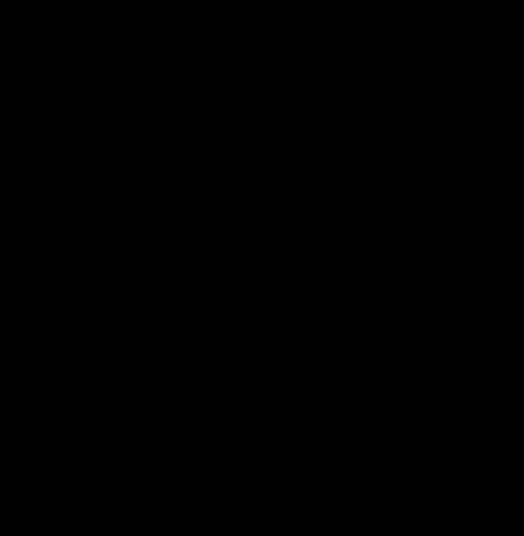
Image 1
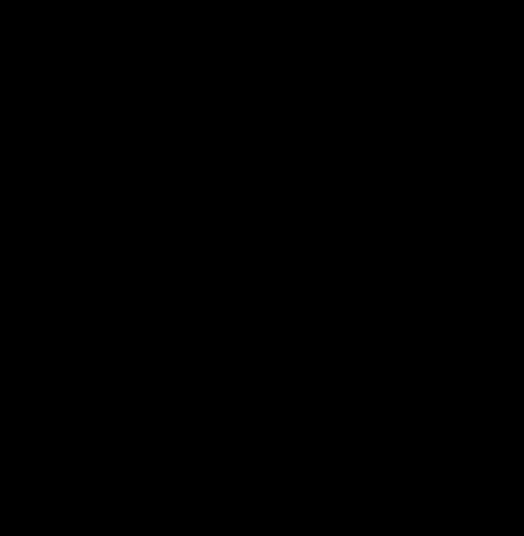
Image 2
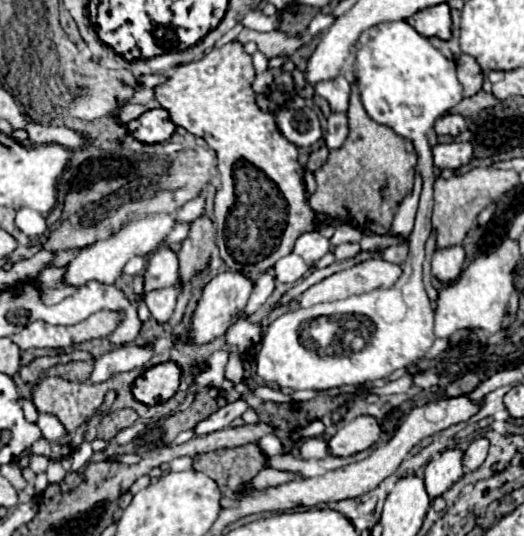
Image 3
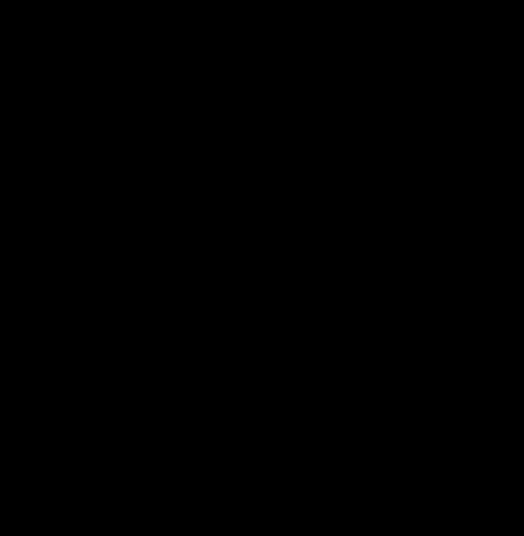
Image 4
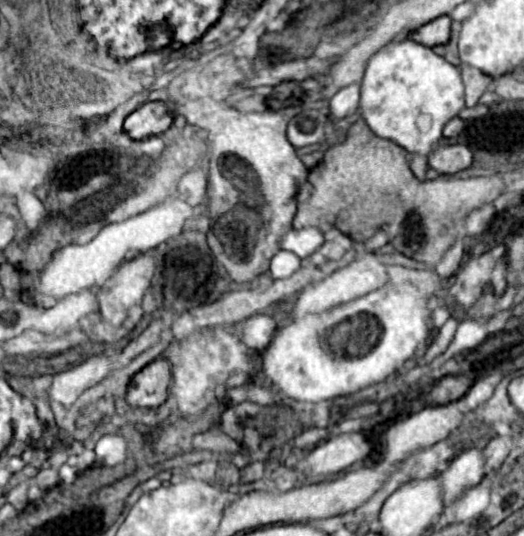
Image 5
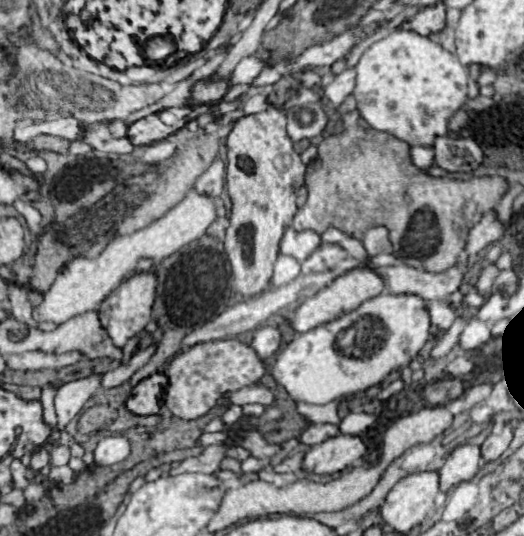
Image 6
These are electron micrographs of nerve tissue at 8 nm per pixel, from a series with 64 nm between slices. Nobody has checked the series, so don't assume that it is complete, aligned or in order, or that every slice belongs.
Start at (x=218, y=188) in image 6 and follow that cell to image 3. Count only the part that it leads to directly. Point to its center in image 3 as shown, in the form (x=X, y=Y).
(x=195, y=208)

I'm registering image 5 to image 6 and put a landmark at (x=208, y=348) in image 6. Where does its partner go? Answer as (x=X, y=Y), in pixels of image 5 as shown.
(x=206, y=334)

